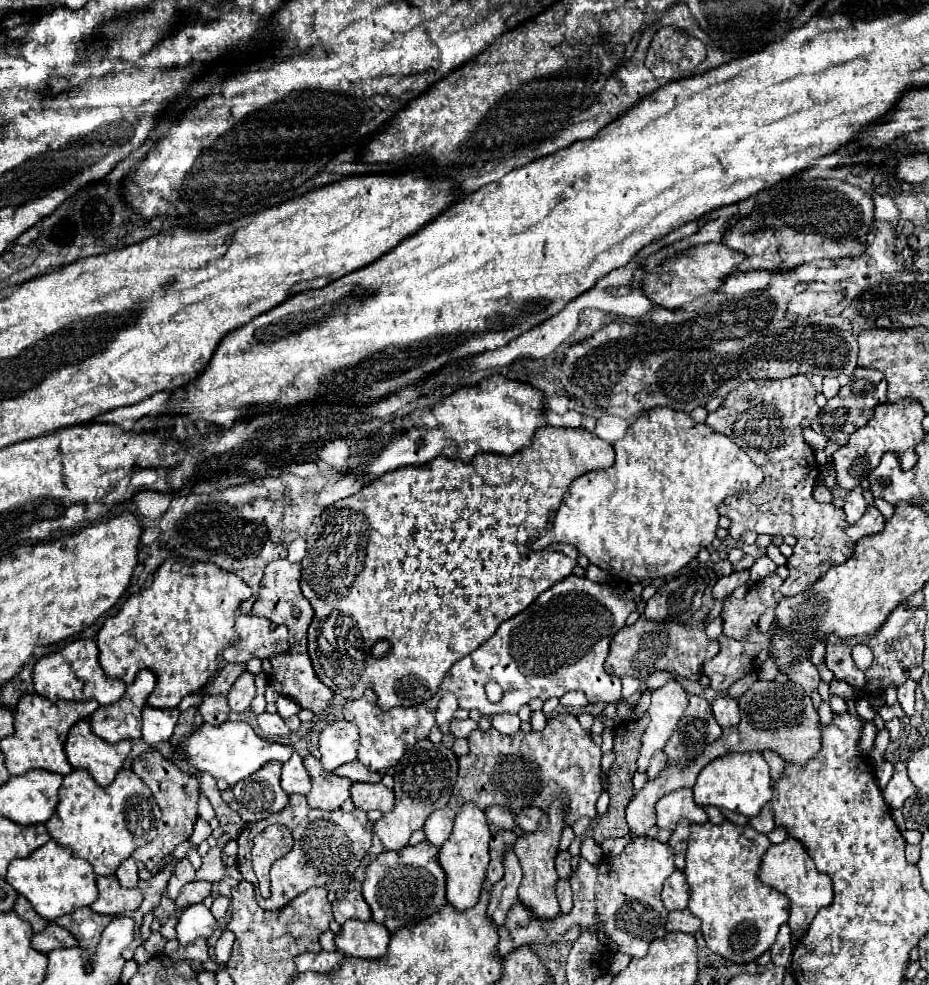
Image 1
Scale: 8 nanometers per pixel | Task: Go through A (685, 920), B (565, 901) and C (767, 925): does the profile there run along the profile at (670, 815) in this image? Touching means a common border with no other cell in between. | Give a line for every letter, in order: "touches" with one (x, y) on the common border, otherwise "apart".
A: apart
B: apart
C: touches (698, 823)

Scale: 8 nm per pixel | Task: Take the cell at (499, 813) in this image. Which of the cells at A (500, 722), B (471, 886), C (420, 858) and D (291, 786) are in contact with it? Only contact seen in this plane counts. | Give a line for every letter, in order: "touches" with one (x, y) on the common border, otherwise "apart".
A: apart
B: touches (488, 823)
C: apart
D: apart

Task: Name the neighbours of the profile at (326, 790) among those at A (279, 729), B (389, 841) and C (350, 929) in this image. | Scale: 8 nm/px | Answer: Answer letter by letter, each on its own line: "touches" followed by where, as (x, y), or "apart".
A: apart
B: apart
C: apart

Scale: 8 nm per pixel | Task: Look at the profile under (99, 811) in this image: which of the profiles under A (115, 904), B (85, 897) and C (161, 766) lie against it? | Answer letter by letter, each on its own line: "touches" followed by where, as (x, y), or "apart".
A: touches (104, 875)
B: touches (74, 855)
C: touches (156, 804)

